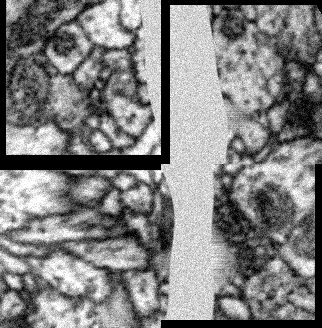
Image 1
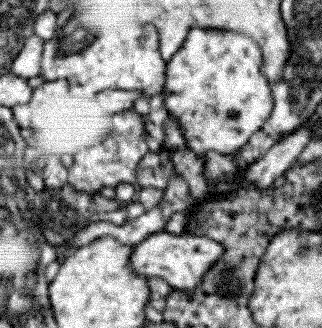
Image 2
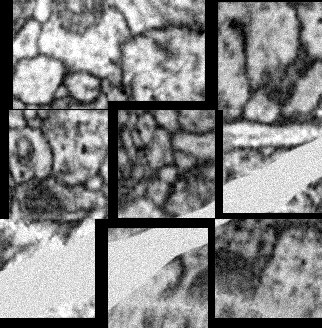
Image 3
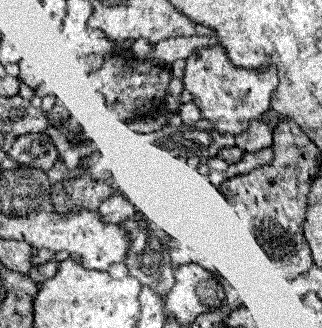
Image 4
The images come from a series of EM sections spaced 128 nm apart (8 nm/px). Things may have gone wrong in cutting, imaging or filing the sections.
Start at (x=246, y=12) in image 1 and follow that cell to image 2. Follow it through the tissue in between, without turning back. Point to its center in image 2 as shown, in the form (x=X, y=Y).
(x=44, y=28)

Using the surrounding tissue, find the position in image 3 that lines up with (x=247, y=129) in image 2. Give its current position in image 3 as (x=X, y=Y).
(x=238, y=109)

